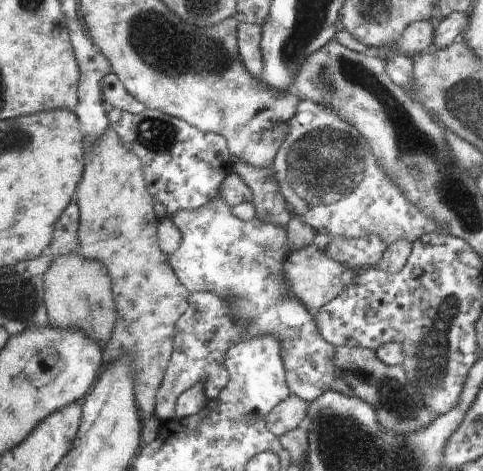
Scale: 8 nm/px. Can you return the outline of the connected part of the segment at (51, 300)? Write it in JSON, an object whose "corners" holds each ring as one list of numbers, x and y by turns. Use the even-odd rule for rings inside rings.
{"corners":[[77,252,54,256,44,275,44,304,48,323,56,328,83,330,90,338,105,346,118,321,116,302,112,295,112,278,100,261]]}

